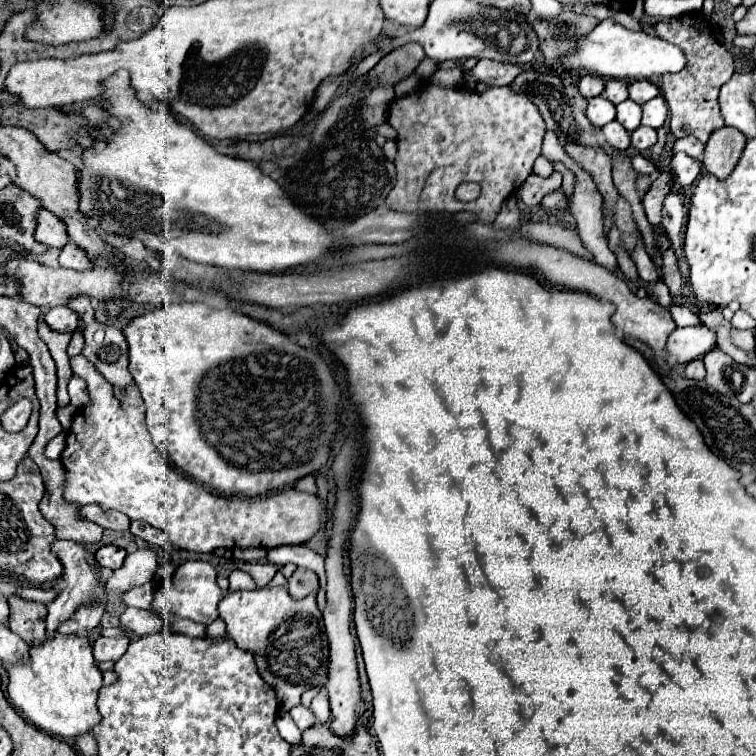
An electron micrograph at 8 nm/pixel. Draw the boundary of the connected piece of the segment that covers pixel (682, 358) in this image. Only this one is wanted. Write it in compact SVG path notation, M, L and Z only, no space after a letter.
M691 326L691 328L675 328L667 340L667 358L675 360L675 364L687 364L711 348L715 348L715 334L707 326Z

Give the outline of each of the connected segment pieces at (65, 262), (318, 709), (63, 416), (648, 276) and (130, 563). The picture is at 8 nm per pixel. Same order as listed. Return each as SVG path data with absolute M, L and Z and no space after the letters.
M65 244L61 248L61 254L59 254L59 264L63 268L71 268L71 270L89 270L93 268L87 252L83 248L79 248L77 244Z
M321 690L313 702L311 702L311 710L313 714L317 716L319 722L327 722L331 718L331 706L329 706L329 696L327 696L327 690Z
M73 406L57 408L57 416L59 416L59 422L61 422L61 426L63 426L65 432L71 430L71 424L73 424L73 418L75 418L75 412L77 412L77 408L73 408Z
M639 236L639 242L637 242L635 250L631 252L631 258L633 258L633 262L635 262L637 270L639 270L641 280L645 280L645 282L657 282L659 280L659 272L657 272L653 260L649 258L649 254L645 250L645 244L643 244L641 236Z
M139 548L127 556L123 568L111 572L107 578L107 588L127 592L131 588L151 582L161 566L161 554L155 548Z

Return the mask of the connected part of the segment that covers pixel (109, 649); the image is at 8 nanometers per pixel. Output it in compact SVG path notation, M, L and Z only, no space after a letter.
M99 636L93 642L93 654L95 654L97 662L107 662L107 660L117 662L127 652L127 646L129 646L127 636L125 638L103 638L103 636Z

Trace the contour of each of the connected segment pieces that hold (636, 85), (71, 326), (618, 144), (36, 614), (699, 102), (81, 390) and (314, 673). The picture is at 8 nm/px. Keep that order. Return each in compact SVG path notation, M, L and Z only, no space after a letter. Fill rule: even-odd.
M635 80L629 84L629 98L643 106L647 100L659 96L659 88L649 80Z
M55 306L45 314L45 322L59 332L75 332L79 326L79 316L67 306Z
M617 120L605 124L605 126L601 128L601 132L603 132L607 144L609 144L613 150L625 152L625 150L629 148L629 142L631 142L631 140L629 140L629 132L627 132Z
M9 596L11 616L9 616L9 628L17 632L27 644L39 646L45 642L45 616L47 608L37 602L29 602L17 596Z
M683 14L683 16L677 16L677 18L671 18L669 22L659 22L655 24L655 34L675 46L679 46L687 58L687 64L681 72L677 74L663 74L661 76L661 90L663 90L663 98L669 106L669 128L671 128L671 134L675 138L685 138L685 136L695 136L697 140L701 140L703 144L709 140L709 136L723 126L723 118L719 114L719 104L717 104L717 94L719 94L719 88L723 82L727 82L733 72L735 72L735 64L733 64L733 54L729 52L728 48L718 43L711 30L709 28L701 28L699 22L701 22L703 16L689 16L689 14Z
M73 376L71 382L69 382L69 396L71 396L71 404L77 406L77 408L85 408L91 398L89 398L89 390L87 390L87 384L83 378L79 376Z
M283 586L251 592L237 590L229 592L219 602L219 616L225 620L227 634L235 640L235 644L255 654L257 670L265 682L275 688L281 710L289 712L297 706L305 690L325 686L329 668L329 640L315 596L295 600ZM259 626L265 628L259 630Z

